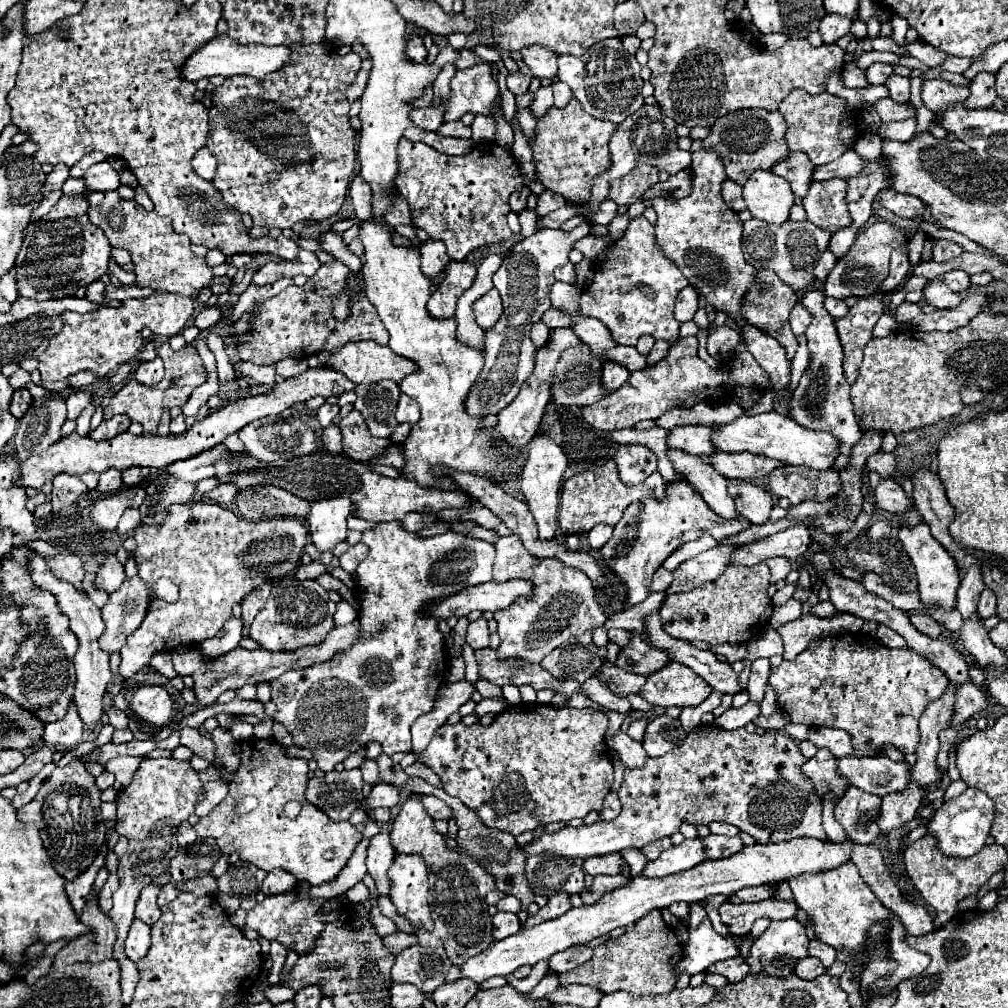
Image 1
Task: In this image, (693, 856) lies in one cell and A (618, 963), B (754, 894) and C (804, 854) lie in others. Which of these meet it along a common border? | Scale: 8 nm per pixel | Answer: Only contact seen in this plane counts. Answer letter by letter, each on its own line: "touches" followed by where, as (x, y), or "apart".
A: apart
B: apart
C: touches (673, 872)

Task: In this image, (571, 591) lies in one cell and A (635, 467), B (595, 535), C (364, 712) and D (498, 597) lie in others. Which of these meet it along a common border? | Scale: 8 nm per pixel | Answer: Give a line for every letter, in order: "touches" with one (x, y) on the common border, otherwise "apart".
A: apart
B: apart
C: touches (493, 562)
D: touches (518, 597)

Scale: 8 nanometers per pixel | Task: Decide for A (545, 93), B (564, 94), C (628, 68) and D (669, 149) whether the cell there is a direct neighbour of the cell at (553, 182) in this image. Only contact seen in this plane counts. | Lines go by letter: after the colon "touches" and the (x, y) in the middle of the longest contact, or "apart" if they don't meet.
A: touches (545, 112)
B: touches (564, 106)
C: touches (592, 115)
D: touches (602, 171)

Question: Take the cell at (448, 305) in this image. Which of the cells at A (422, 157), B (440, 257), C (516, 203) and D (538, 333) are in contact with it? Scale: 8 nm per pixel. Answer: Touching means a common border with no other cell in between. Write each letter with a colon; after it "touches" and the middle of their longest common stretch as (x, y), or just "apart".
A: touches (457, 260)
B: touches (442, 270)
C: apart
D: apart

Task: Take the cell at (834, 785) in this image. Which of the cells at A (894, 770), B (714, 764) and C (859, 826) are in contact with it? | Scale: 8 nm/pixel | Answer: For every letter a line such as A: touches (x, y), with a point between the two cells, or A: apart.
A: touches (843, 773)
B: touches (810, 782)
C: touches (843, 796)

